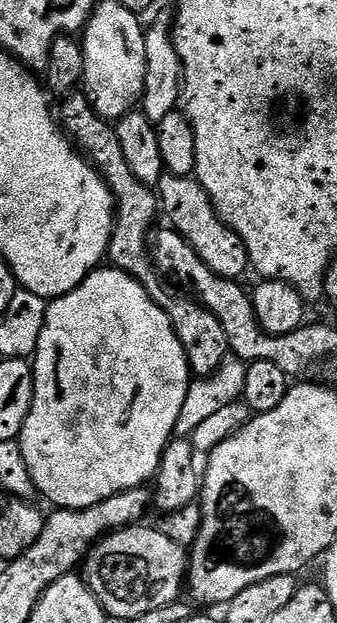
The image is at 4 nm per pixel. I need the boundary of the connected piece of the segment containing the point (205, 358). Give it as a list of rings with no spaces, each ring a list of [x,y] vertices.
[[[77,91],[63,98],[61,105],[64,106],[58,109],[58,117],[64,132],[95,165],[116,201],[116,216],[112,227],[112,239],[108,244],[107,260],[115,268],[134,278],[150,295],[153,305],[162,307],[162,311],[166,311],[186,351],[188,368],[193,374],[197,378],[214,375],[214,371],[218,371],[230,356],[226,331],[222,331],[222,323],[218,323],[218,319],[214,319],[211,311],[205,309],[199,301],[169,288],[165,278],[157,271],[156,264],[152,262],[150,238],[157,224],[156,213],[158,217],[161,212],[157,190],[142,183],[142,179],[138,179],[138,175],[130,171],[130,163],[126,163],[126,155],[122,152],[122,143],[118,143],[115,128],[96,114],[95,107],[83,92]]]

